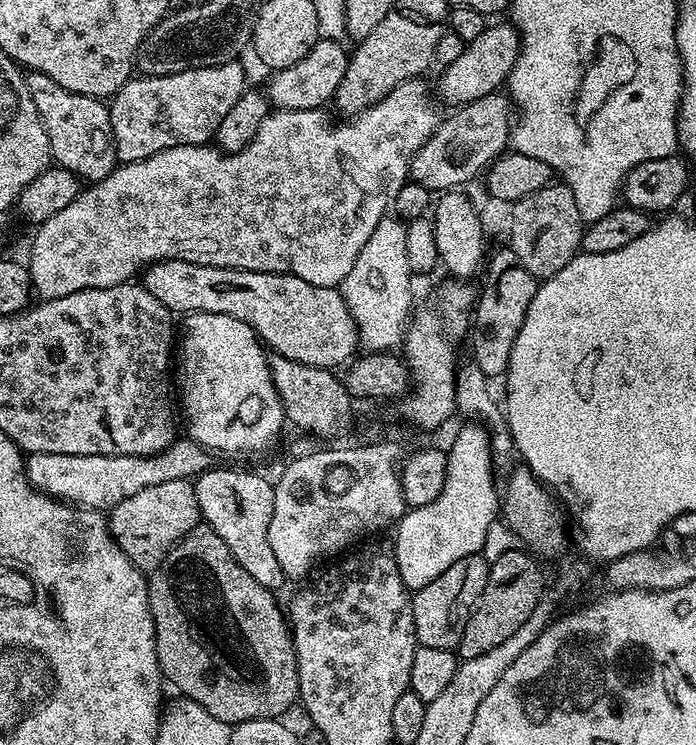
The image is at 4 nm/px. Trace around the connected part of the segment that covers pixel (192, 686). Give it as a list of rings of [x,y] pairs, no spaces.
[[[201,522],[194,530],[190,530],[170,551],[166,558],[148,576],[148,601],[150,602],[150,614],[156,631],[156,653],[158,654],[158,666],[160,675],[177,688],[181,697],[198,702],[206,714],[214,714],[218,722],[226,722],[229,726],[235,726],[247,720],[275,720],[283,717],[283,712],[292,708],[292,703],[297,703],[300,687],[298,686],[298,666],[296,665],[296,647],[292,644],[292,629],[289,621],[280,613],[280,604],[275,600],[273,589],[261,586],[252,575],[246,574],[238,562],[234,562],[234,554],[230,554],[226,542],[214,534],[214,530]]]

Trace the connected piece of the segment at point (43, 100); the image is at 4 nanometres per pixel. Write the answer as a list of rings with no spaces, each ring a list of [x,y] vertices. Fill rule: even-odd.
[[[28,72],[24,81],[30,90],[30,98],[34,98],[34,106],[38,106],[38,114],[50,142],[52,160],[84,182],[95,182],[110,175],[117,168],[118,161],[112,141],[109,105],[93,96],[74,94],[41,72]]]

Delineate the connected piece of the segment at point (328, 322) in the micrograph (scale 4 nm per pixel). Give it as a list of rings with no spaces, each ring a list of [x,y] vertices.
[[[158,260],[144,269],[142,283],[169,312],[230,314],[230,318],[238,318],[238,322],[246,322],[253,328],[275,355],[306,366],[339,369],[353,359],[356,344],[358,348],[356,320],[348,312],[343,295],[334,288],[310,286],[310,282],[302,282],[302,278],[287,276],[284,272],[255,272],[202,266],[185,260]]]

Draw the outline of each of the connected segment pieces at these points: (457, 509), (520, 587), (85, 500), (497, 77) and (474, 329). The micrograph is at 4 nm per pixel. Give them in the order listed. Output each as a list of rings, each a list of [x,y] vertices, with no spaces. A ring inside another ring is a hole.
[[[474,422],[465,423],[447,449],[446,482],[434,502],[409,509],[397,523],[393,545],[399,576],[405,588],[415,592],[429,585],[460,558],[479,555],[500,514],[500,492],[494,482],[489,433]]]
[[[517,550],[502,554],[502,558],[489,563],[488,581],[482,590],[480,601],[476,603],[476,609],[466,622],[464,636],[458,645],[460,660],[478,658],[478,654],[494,650],[494,646],[510,638],[510,634],[514,634],[514,630],[518,630],[518,626],[522,626],[522,622],[530,618],[530,610],[538,606],[538,598],[546,587],[546,579],[544,580],[535,562],[537,563],[527,551]]]
[[[177,438],[171,446],[157,456],[95,456],[94,454],[46,454],[34,452],[27,457],[26,471],[28,480],[39,492],[62,500],[65,504],[74,504],[81,508],[111,510],[122,498],[130,498],[138,494],[138,490],[146,490],[146,486],[158,486],[158,482],[174,482],[175,480],[192,480],[202,472],[213,467],[214,460],[207,448],[196,444],[191,438]]]
[[[511,22],[489,23],[482,34],[478,34],[478,38],[467,41],[462,54],[454,62],[442,68],[440,92],[445,102],[451,106],[463,106],[503,89],[519,53],[520,32],[516,25]]]
[[[504,246],[491,256],[492,253],[487,257],[486,267],[483,269],[484,289],[482,287],[479,289],[474,311],[470,316],[471,359],[486,374],[503,376],[508,370],[510,350],[514,350],[514,338],[518,338],[518,330],[522,330],[522,322],[526,318],[526,310],[530,310],[530,302],[534,302],[538,281],[530,274],[530,270],[526,270],[526,266],[522,266],[522,262],[518,262],[518,254],[514,254],[512,247]]]

